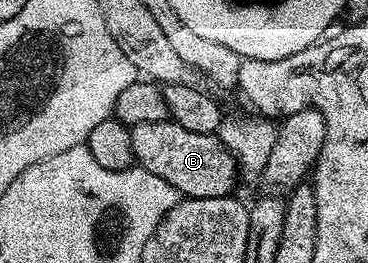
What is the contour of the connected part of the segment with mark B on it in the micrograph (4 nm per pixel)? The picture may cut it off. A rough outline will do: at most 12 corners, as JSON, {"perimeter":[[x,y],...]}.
{"perimeter":[[131,125],[136,164],[184,198],[237,190],[219,135]]}

